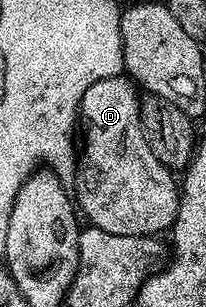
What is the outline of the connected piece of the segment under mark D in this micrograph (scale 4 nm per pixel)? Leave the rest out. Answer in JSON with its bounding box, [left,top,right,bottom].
[72,76,179,236]

